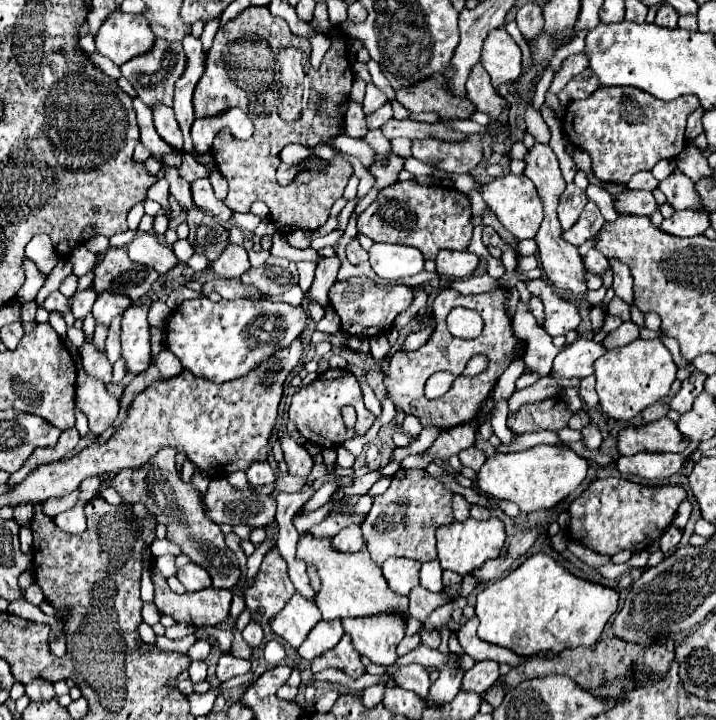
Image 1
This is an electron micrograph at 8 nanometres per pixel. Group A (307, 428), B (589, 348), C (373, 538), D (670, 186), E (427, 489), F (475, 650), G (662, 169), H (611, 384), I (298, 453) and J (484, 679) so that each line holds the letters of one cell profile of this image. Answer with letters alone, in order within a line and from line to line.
A
B
C E
D
F
G
H
I
J

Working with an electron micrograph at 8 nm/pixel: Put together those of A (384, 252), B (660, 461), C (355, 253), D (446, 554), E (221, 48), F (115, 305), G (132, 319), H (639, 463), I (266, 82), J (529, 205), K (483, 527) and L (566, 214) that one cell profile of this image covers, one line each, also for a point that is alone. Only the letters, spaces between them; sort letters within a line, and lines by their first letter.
A
B H
C
D K
E I
F
G
J
L

